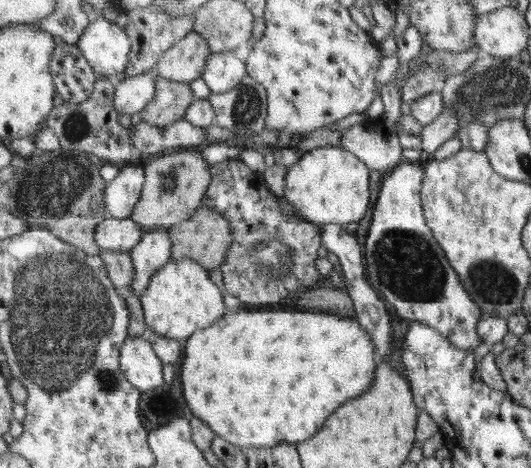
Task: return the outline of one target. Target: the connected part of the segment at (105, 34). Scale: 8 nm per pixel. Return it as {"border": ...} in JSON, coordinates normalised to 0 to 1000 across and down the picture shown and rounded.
{"border":[[[177,34],[147,96],[183,158],[234,154],[243,137],[247,81],[228,56],[196,36]]]}

